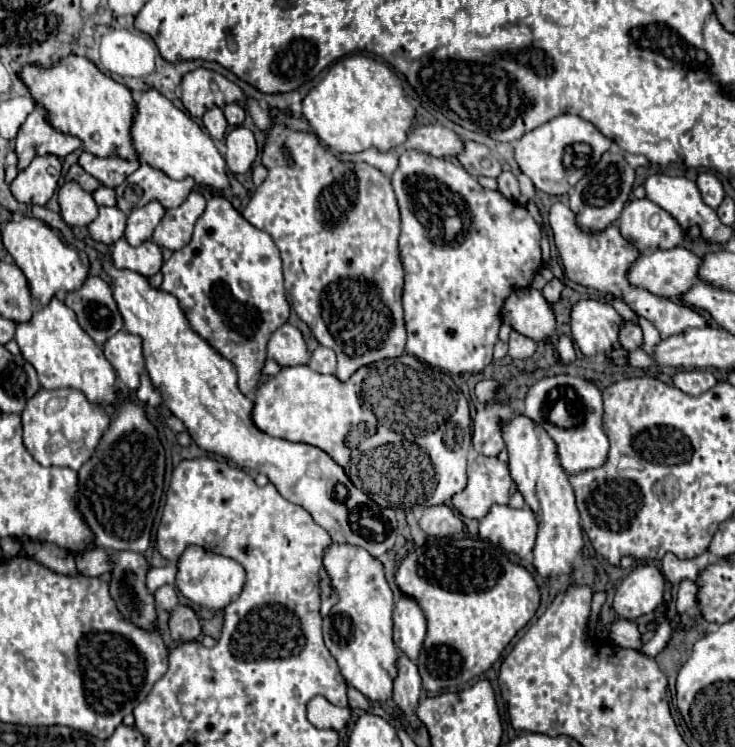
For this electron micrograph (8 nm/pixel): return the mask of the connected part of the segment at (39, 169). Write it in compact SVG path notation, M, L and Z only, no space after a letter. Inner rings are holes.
M39 155L31 161L31 165L17 173L17 177L11 181L11 193L17 201L29 203L29 205L45 205L49 197L57 189L57 179L51 171L51 157Z

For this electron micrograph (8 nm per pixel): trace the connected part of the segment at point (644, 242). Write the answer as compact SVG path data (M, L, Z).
M649 199L629 201L619 217L621 235L639 251L673 249L683 243L687 231Z

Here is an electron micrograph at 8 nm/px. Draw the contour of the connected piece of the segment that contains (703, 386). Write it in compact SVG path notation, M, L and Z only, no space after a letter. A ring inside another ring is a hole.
M681 371L673 375L673 385L687 395L701 395L715 385L715 377L709 371Z

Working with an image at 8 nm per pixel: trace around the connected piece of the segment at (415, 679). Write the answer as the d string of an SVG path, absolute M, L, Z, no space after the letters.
M399 655L397 677L393 679L393 701L401 707L407 721L415 729L419 727L419 719L415 717L415 707L419 705L419 697L421 697L421 677L417 673L417 665L405 655Z

